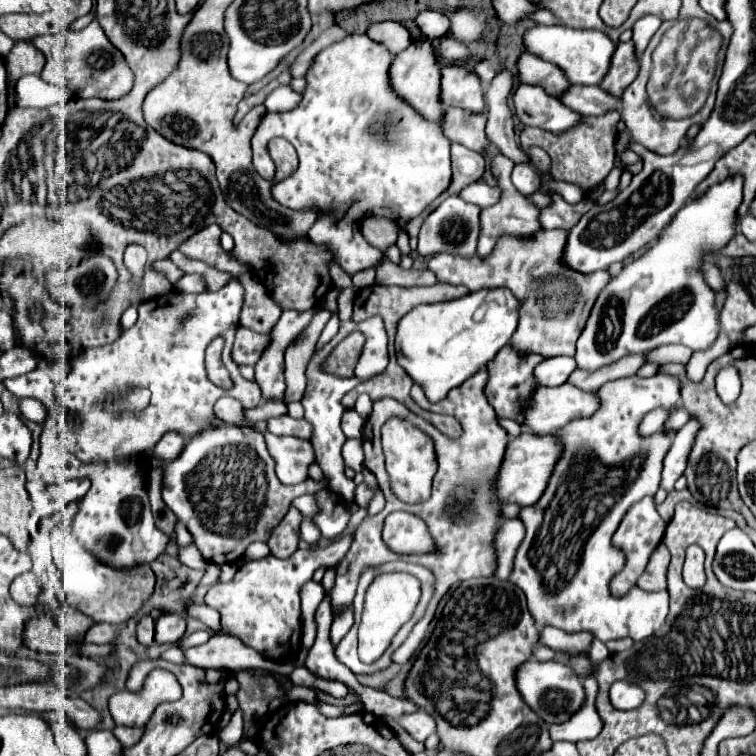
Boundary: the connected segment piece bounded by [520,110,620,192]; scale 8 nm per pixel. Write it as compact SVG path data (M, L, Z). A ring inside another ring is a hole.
M610 110L602 116L582 116L582 120L572 126L572 130L566 130L562 134L552 134L548 130L540 128L524 128L520 134L520 146L522 150L530 150L532 146L538 146L546 150L550 156L550 174L554 180L570 182L580 186L584 192L594 190L598 184L604 182L608 172L614 168L614 158L616 158L616 124L620 120L620 112Z

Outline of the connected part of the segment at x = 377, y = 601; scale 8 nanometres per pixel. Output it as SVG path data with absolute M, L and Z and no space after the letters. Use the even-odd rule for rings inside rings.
M388 572L374 578L374 582L366 590L364 612L358 628L358 655L362 662L367 664L376 662L384 654L398 628L412 616L418 600L420 600L420 582L412 574Z

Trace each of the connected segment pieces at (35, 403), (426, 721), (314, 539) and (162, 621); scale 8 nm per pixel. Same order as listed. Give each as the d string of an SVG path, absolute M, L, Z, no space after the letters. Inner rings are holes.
M28 398L20 400L20 412L24 418L38 422L38 424L46 420L46 406L40 400L28 400Z
M424 710L402 714L396 718L396 722L418 742L424 742L432 732L436 732L436 722L432 722L432 716L424 714Z
M305 518L300 526L300 538L305 539L311 546L312 551L316 551L319 548L318 541L321 537L319 530Z
M168 612L156 620L156 642L158 644L174 644L186 632L186 620L178 612Z

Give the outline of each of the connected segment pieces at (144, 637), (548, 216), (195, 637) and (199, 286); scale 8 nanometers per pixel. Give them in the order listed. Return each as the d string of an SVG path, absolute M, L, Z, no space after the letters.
M145 615L136 624L136 638L144 646L152 646L155 642L155 619L150 615Z
M548 192L550 196L550 206L542 208L540 210L540 226L550 230L550 228L564 228L564 230L570 230L578 220L580 220L580 214L586 214L594 202L590 198L584 198L582 202L578 202L576 206L570 206L568 202L564 202L564 198L560 198L558 192Z
M198 630L198 632L192 632L190 636L186 636L178 646L180 646L182 650L186 650L186 648L192 648L192 646L204 644L208 638L210 638L210 632L208 632L208 630Z
M182 276L176 284L174 284L174 290L176 292L200 292L200 290L204 290L206 288L206 284L202 282L202 278L198 278L198 276Z

